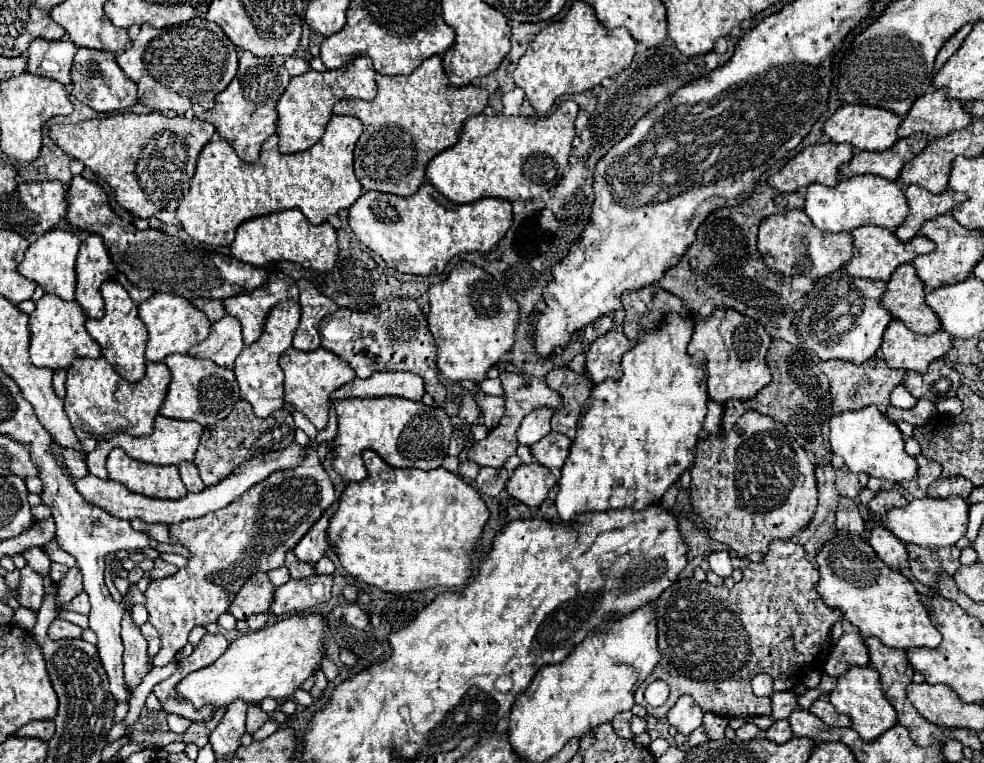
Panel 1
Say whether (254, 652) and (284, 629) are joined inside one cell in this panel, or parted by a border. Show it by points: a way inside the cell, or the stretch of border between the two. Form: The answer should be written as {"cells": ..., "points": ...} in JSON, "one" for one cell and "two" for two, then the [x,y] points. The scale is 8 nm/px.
{"cells":"one","points":[[271,641]]}

